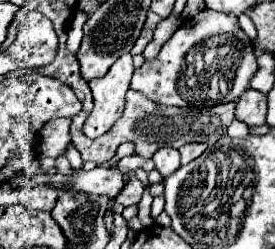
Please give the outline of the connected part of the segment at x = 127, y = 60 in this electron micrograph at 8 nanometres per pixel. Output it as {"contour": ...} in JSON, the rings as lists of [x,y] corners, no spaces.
{"contour":[[[126,53],[110,67],[110,71],[104,77],[90,81],[94,109],[84,123],[86,137],[96,139],[104,135],[120,119],[126,103],[126,91],[130,89],[132,73],[132,55]]]}

